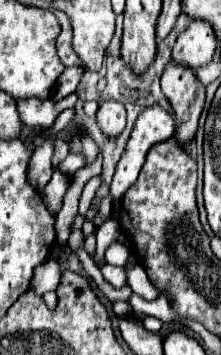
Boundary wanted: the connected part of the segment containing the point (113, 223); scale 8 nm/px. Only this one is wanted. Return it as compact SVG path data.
M110 218L104 222L96 231L96 251L93 258L97 266L104 263L104 255L106 248L113 242L117 241L120 234L119 222L116 219Z

